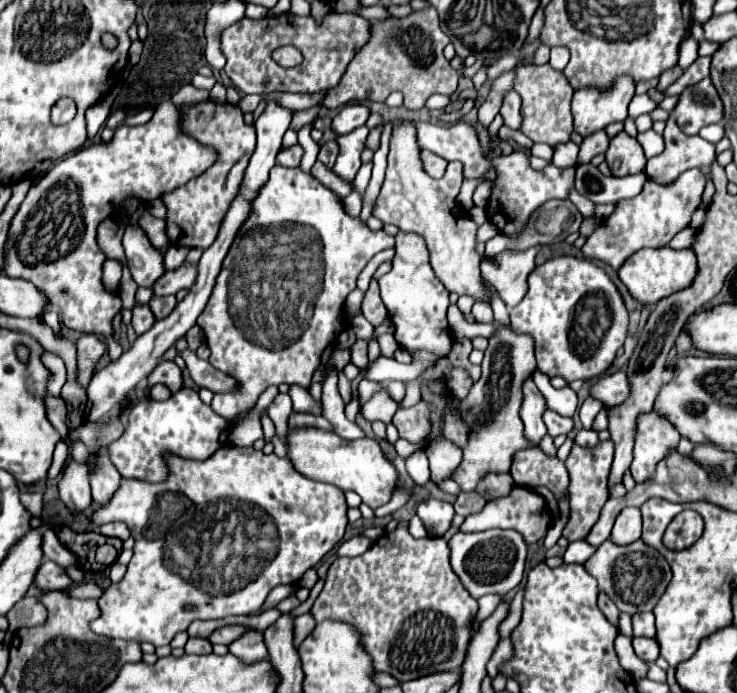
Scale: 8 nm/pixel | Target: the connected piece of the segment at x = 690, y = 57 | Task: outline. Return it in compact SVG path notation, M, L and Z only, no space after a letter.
M693 36L685 38L681 42L681 50L679 50L679 66L681 70L687 70L689 64L693 64L697 60L697 40Z

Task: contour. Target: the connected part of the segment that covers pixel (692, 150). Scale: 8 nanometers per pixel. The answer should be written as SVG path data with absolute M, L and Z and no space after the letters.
M669 114L663 138L665 150L659 156L649 158L645 168L645 174L651 180L667 184L689 168L699 168L707 174L707 178L711 178L711 164L717 158L715 146L711 142L705 142L701 136L683 134L673 114Z

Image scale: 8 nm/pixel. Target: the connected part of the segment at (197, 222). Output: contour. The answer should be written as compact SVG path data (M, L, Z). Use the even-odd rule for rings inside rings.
M215 100L187 104L179 108L179 124L181 124L181 132L195 138L199 144L211 142L211 148L217 152L217 160L201 176L161 196L167 208L167 218L165 218L167 236L169 242L175 244L177 248L185 246L185 248L205 250L215 242L221 222L229 210L229 204L237 196L237 190L243 182L249 156L255 150L255 126L245 124L243 112L237 106L229 102L215 102Z

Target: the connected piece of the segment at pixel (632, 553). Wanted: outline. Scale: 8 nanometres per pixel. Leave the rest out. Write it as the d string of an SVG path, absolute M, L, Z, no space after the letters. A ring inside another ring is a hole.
M607 540L599 546L595 556L585 562L585 568L591 576L597 578L599 590L607 592L617 604L617 608L627 614L653 610L671 578L667 560L655 548L643 544L641 540L627 546L617 546L611 540Z

